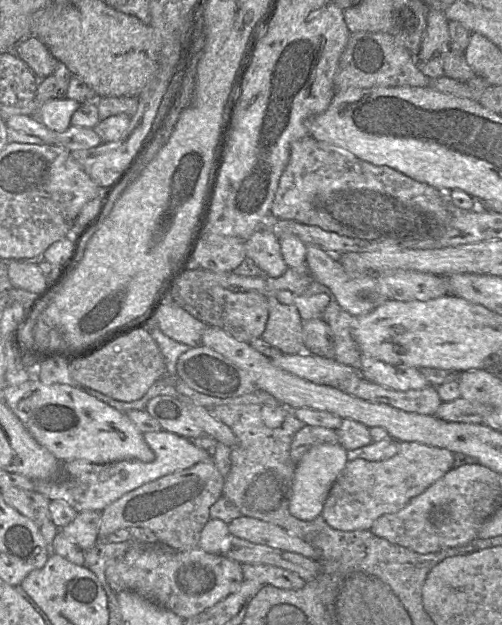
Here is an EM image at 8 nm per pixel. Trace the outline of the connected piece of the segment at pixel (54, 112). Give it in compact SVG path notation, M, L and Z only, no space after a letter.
M67 97L50 99L39 108L37 117L50 130L63 132L71 125L71 117L80 104Z

